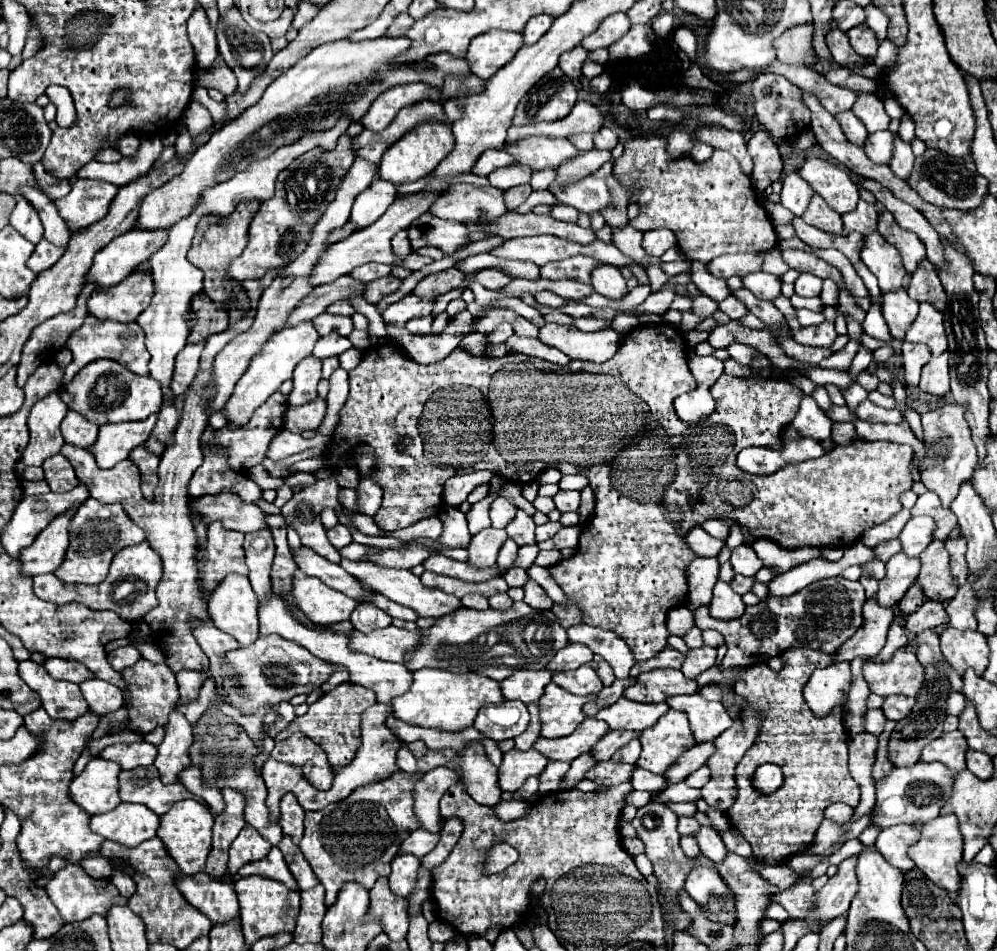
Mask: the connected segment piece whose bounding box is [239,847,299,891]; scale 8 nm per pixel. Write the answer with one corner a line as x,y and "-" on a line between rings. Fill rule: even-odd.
273,847
265,859
241,867
239,875
241,877
249,877
249,875
267,877
267,879
273,879
273,881
283,883
291,891
299,891
299,887
297,887
297,883
295,883
295,879
291,875
291,871
287,869
285,859
283,859
283,855
281,855
281,851
277,847

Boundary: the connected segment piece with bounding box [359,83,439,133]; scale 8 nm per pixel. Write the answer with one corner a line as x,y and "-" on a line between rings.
407,83
407,85
395,85
387,91
383,91
369,107
369,111
359,119
359,123
369,129
369,131
381,131
385,129
393,117
397,115
397,111
401,107
413,105
417,101
423,99
431,99
431,101
439,101
439,91
429,87
427,83

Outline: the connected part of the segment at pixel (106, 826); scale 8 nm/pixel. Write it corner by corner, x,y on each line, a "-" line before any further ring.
121,803
109,813
99,813
91,817
91,831
121,843
135,847
145,839
153,839
159,827
159,817
145,805

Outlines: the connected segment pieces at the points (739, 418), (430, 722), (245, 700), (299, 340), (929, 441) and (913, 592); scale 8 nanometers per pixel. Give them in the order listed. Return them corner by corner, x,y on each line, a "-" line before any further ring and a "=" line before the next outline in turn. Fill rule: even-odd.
723,373
721,377
711,387
710,393
716,401
715,413
709,415
709,423
725,423
725,427
729,427
731,431
731,447
733,447
733,439
737,439
737,447
745,449
745,447
769,447
769,449
779,449
781,447
781,439
783,433
787,429
787,425
795,419
795,409
799,409
799,403
803,399
803,391
797,389
795,385
791,385
791,381
787,379
737,379
=
441,669
415,671
411,689
405,695
395,697
391,701
393,717
409,725
439,729
439,731
453,731
453,733
471,727
477,711
489,703
503,703
503,695
497,681
489,677
481,677
477,673
457,675
=
261,635
253,645
231,651
227,659
235,671
239,671
239,677
229,679
223,689
227,691
229,703
241,707
241,711
253,711
261,705
277,705
279,701
289,701
299,693
309,695
313,689
321,687
335,671
335,665
317,659
305,647
279,635
-
235,681
241,683
241,687
237,687
=
305,321
305,323
297,325
297,327
277,331
269,339
269,343
265,343
265,347
251,359
247,371
237,381
237,385
233,389
233,395
229,397
229,401
223,407
225,419
229,423
235,423
237,427
243,427
251,419
255,407
261,407
261,403
265,403
265,399
269,399
269,395
273,395
283,381
291,379
295,365
301,359
305,359
307,355
311,355
313,345
317,343
317,339
319,339
319,333
315,331
315,327
309,321
=
945,405
941,409
935,409
935,411
929,411
929,413
923,413
921,415
921,421
923,421
923,429
925,429
925,447
929,449
927,451
927,459
921,467
921,483
939,495
943,507
949,507
951,501
957,497
957,491
959,487
971,479
971,473
973,473
973,467
977,463
977,449
975,449
975,443
971,441
971,431
969,431
969,425
965,421
965,407
961,405
=
913,585
905,595
903,595
903,599
899,601
899,609
901,609
901,613
905,613
905,615
911,615
911,613
915,613
921,605
923,605
923,601
925,601
925,595
923,595
923,591
919,589
919,585

